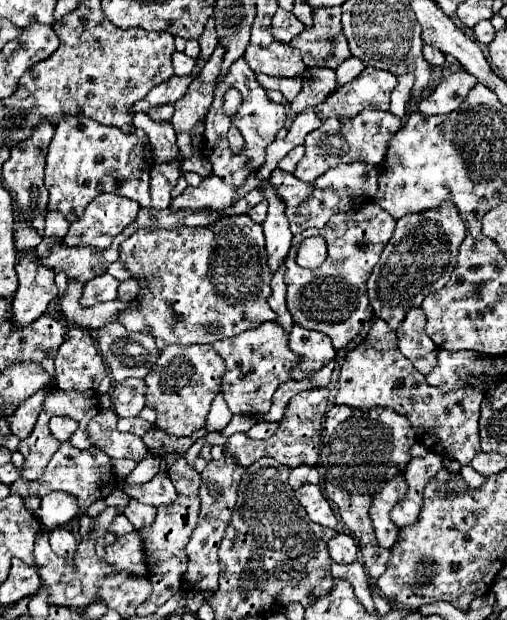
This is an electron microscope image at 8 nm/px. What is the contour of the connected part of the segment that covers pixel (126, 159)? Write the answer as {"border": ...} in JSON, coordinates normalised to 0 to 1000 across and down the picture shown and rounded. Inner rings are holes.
{"border":[[[134,187],[110,200],[107,223],[91,252],[91,303],[99,310],[95,339],[126,345],[142,361],[166,335],[201,310],[237,313],[268,323],[280,335],[296,332],[296,274],[304,268],[300,242],[284,210],[241,213],[229,203],[205,203],[181,190]]]}

